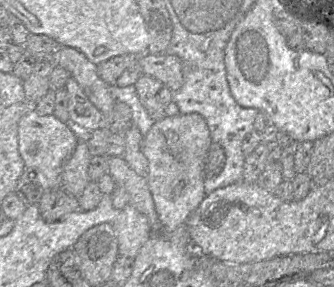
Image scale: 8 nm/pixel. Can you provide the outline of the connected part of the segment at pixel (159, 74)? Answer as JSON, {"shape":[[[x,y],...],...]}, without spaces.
{"shape":[[[146,52],[137,58],[142,74],[151,76],[172,92],[178,91],[184,82],[181,59],[176,55],[151,54]]]}

